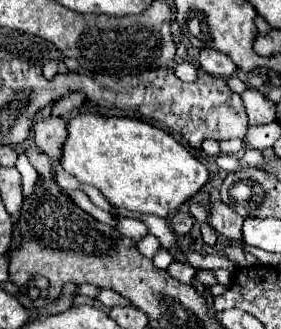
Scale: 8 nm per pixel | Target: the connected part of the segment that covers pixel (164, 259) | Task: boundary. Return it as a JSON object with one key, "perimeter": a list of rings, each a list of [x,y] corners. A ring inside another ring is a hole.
{"perimeter":[[[160,248],[160,250],[154,254],[152,262],[154,262],[154,266],[156,266],[156,268],[166,270],[166,268],[168,268],[168,264],[170,264],[170,262],[174,262],[174,256],[172,256],[170,252],[166,252],[166,248]]]}

